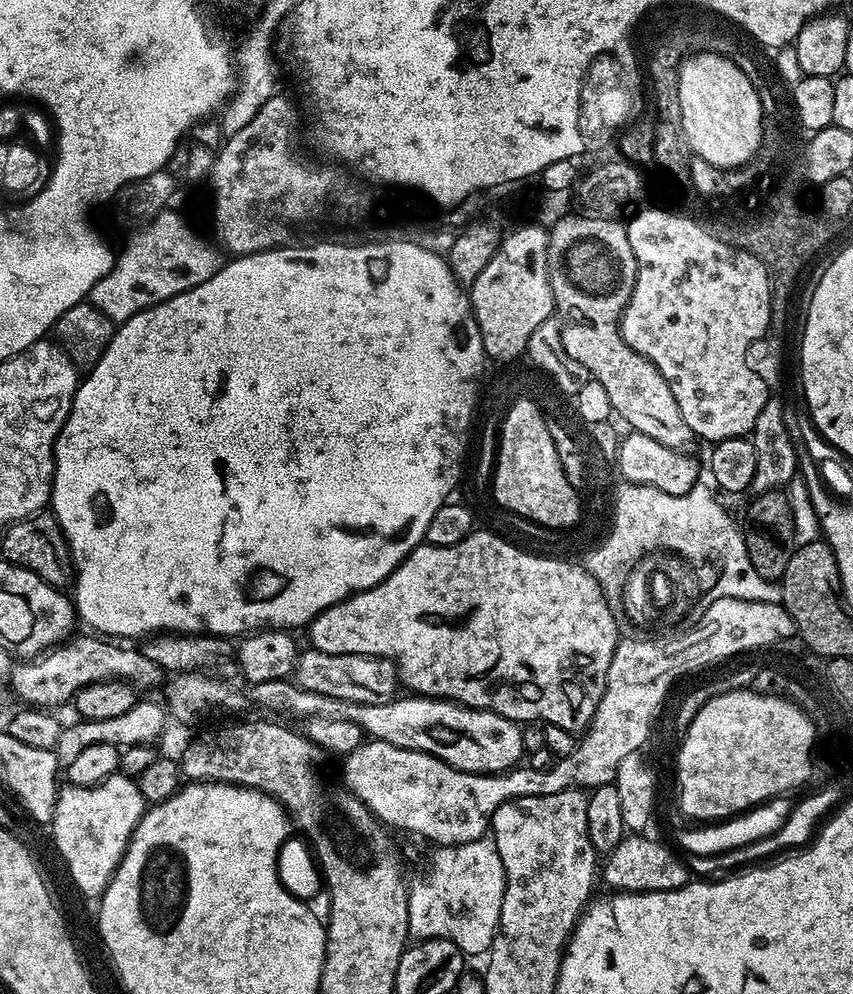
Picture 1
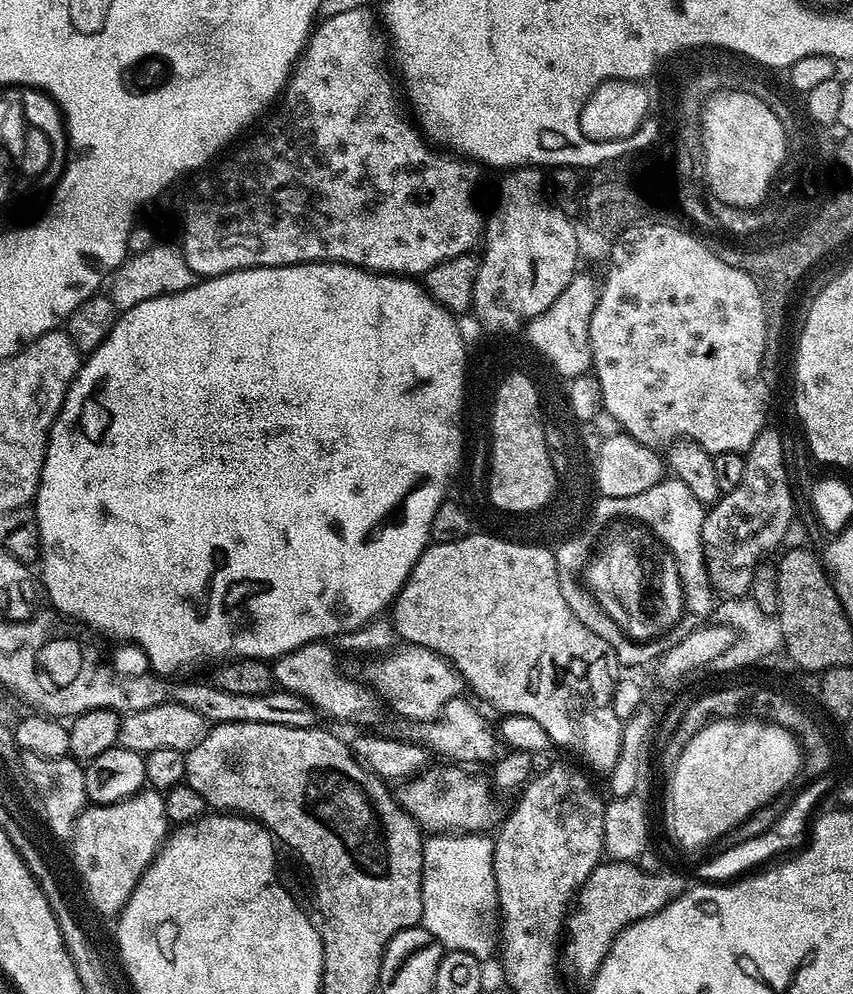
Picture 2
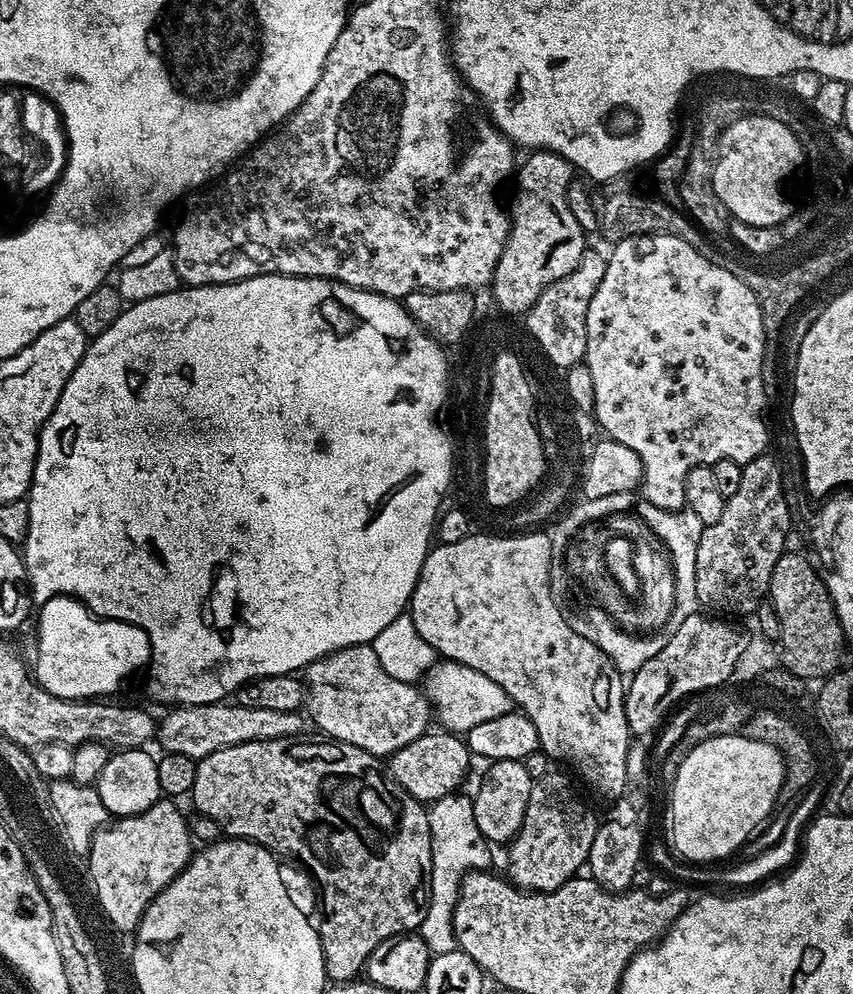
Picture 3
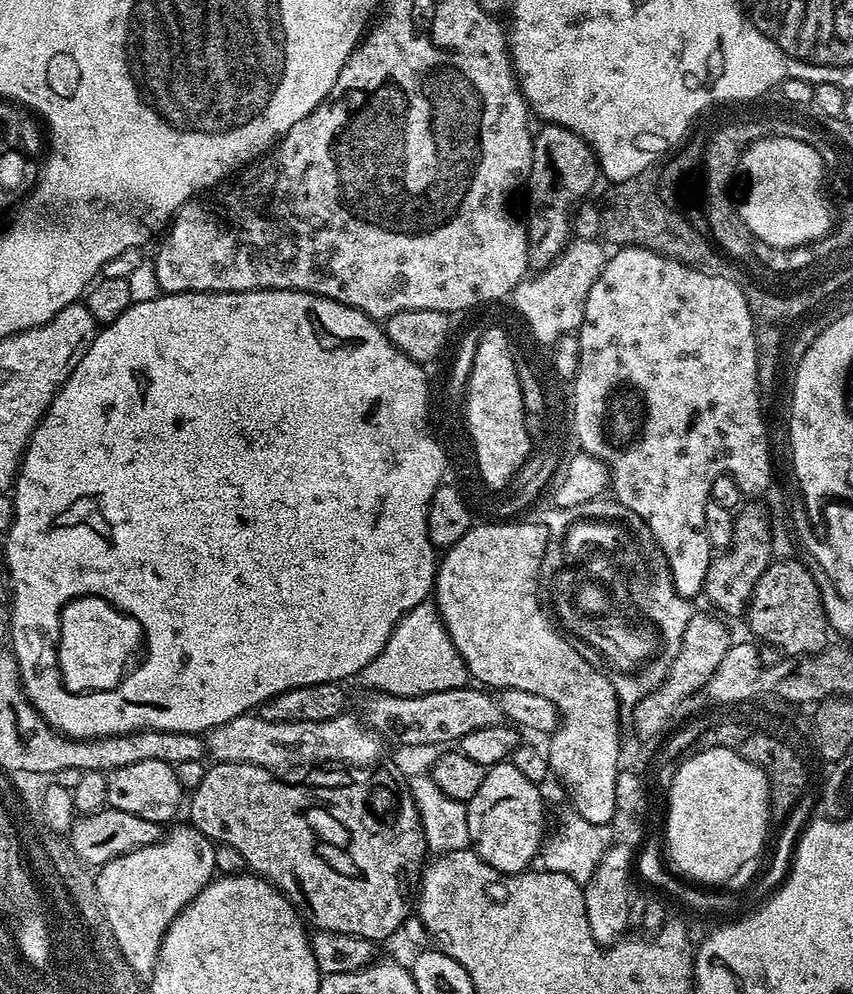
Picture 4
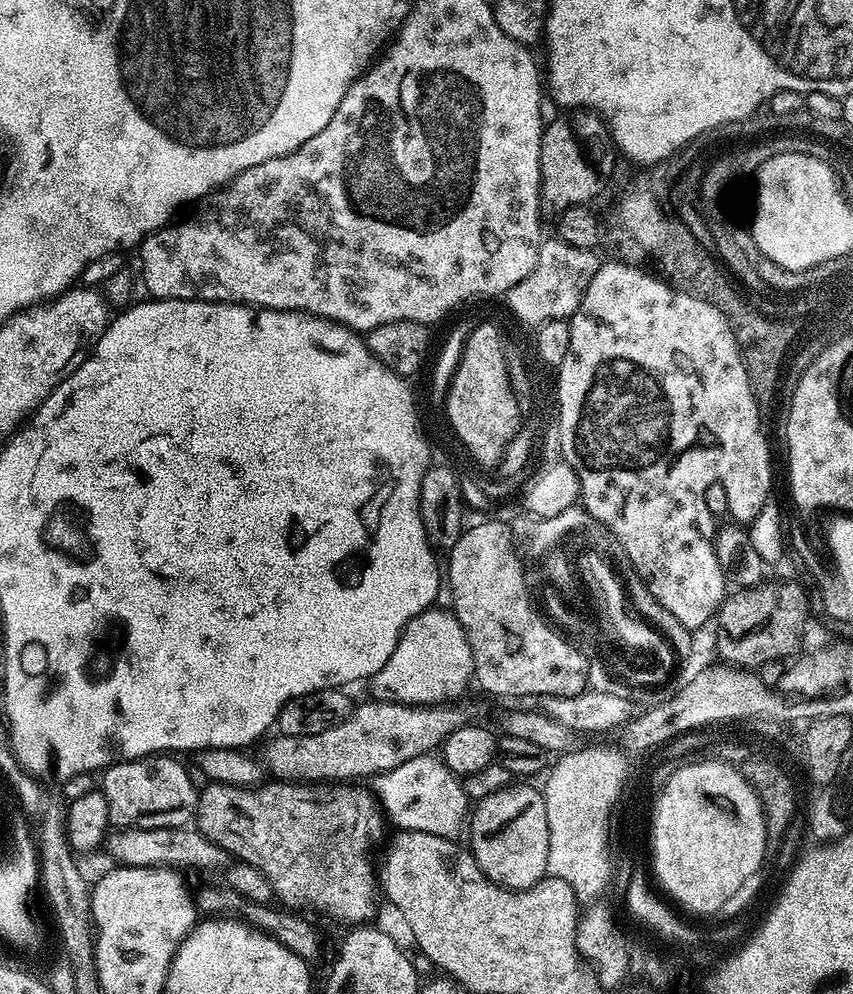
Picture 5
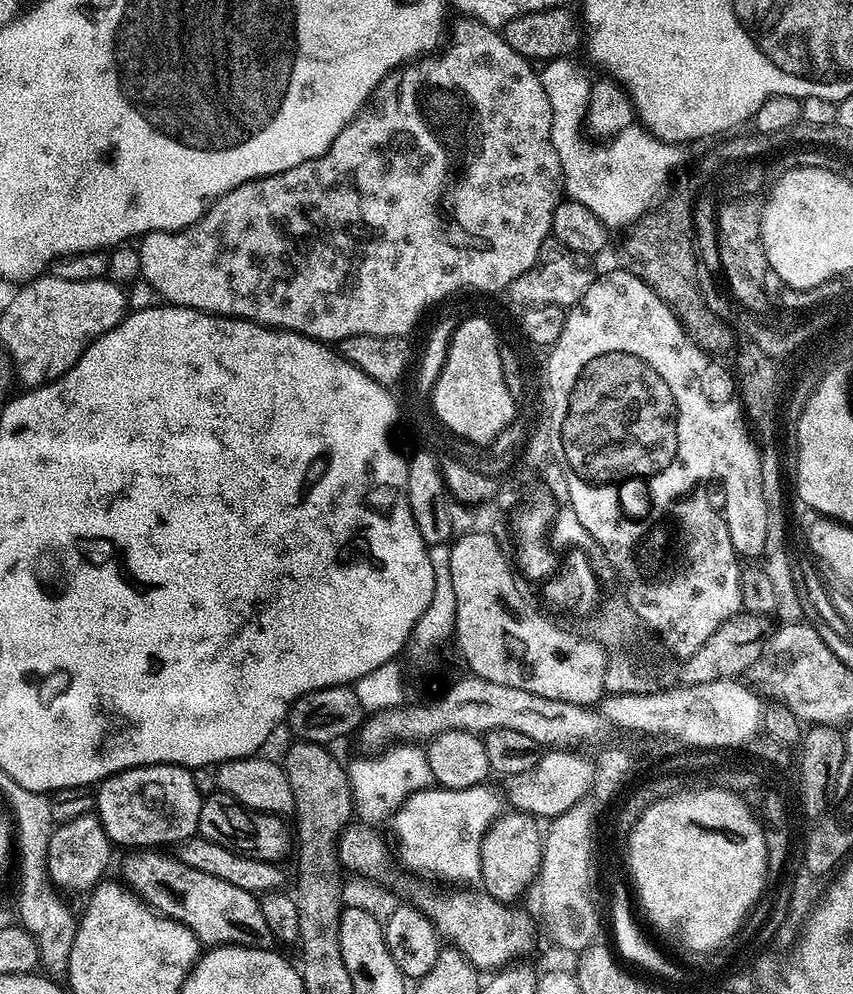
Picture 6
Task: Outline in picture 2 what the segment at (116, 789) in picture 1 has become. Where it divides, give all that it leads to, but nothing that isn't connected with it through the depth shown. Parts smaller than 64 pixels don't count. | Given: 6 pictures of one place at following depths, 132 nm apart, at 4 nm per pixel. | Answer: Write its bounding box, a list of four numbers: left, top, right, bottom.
[70,786,169,911]

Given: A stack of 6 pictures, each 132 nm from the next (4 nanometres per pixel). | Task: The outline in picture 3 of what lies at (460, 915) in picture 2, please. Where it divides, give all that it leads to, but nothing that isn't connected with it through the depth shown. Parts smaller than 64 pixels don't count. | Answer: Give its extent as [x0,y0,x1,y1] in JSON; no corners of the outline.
[418,795,493,955]

